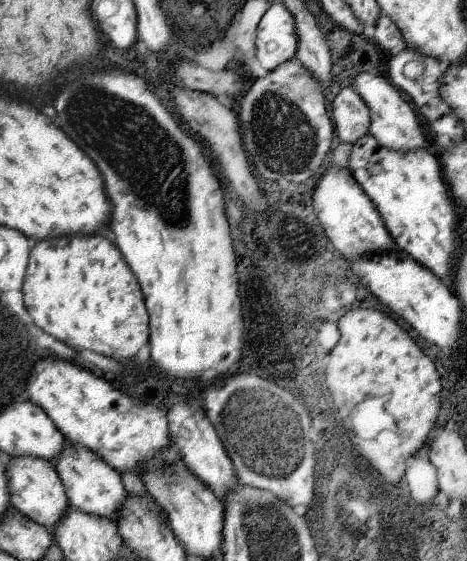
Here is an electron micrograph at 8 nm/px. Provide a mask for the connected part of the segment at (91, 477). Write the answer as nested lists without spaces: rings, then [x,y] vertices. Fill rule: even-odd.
[[[63,439],[61,453],[59,453],[57,461],[53,463],[53,467],[55,467],[55,471],[59,473],[59,477],[63,481],[63,487],[67,491],[71,509],[81,509],[83,513],[97,515],[97,517],[107,517],[107,519],[117,523],[117,513],[119,513],[119,509],[123,505],[123,499],[127,497],[125,485],[123,485],[121,475],[119,475],[117,469],[107,465],[91,449],[69,443],[69,439]]]

